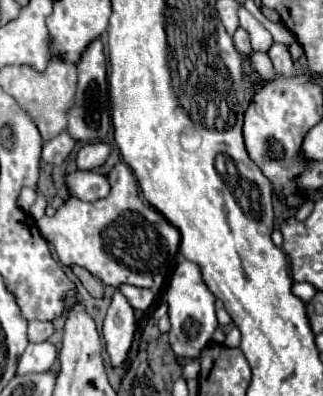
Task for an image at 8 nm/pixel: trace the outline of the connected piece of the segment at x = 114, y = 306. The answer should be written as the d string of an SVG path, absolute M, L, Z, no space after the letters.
M119 288L113 294L105 324L103 324L103 338L107 346L107 354L113 366L121 366L127 358L135 334L135 308L119 294Z

